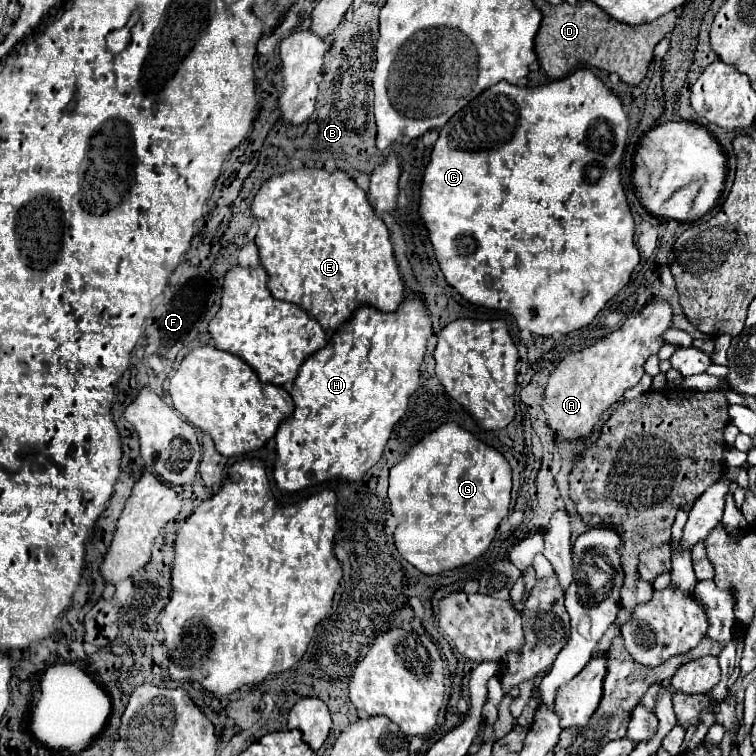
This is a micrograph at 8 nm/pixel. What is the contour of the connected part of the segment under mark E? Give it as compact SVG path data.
M301 167L271 177L253 199L253 217L259 225L255 245L259 247L261 263L269 275L273 297L299 305L325 331L339 331L361 305L369 305L379 311L397 311L405 299L405 283L393 257L389 231L381 217L375 215L367 195L347 173L327 173L325 169Z

